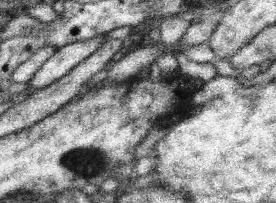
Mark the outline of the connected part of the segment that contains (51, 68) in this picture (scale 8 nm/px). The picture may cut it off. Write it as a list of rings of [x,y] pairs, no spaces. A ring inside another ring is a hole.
[[[100,35],[89,40],[68,44],[56,50],[34,74],[29,81],[31,90],[22,97],[30,92],[52,86],[60,79],[68,76],[73,71],[73,68],[79,67],[83,60],[87,60],[93,52],[97,52],[99,46],[104,44],[103,42],[105,43],[105,35]]]

